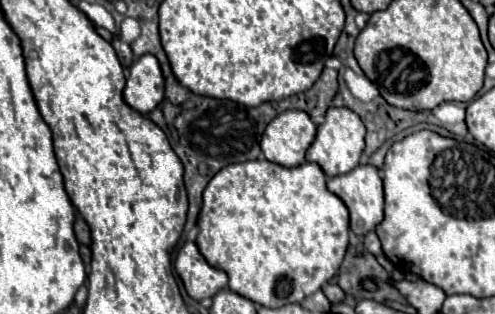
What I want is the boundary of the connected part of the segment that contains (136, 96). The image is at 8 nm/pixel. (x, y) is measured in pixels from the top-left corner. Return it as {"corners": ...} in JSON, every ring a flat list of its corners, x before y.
{"corners":[[154,55,138,57,126,79,124,101,138,113,148,115,164,99,164,77]]}

